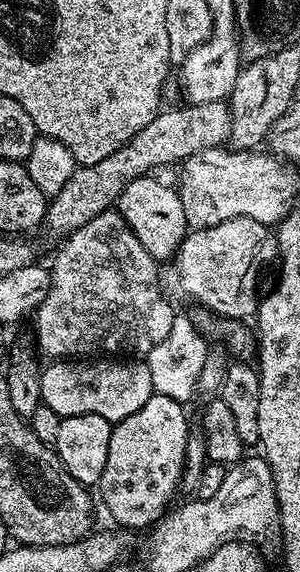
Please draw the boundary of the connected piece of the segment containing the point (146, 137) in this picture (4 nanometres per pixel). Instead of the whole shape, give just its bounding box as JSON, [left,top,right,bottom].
[45,101,230,237]

